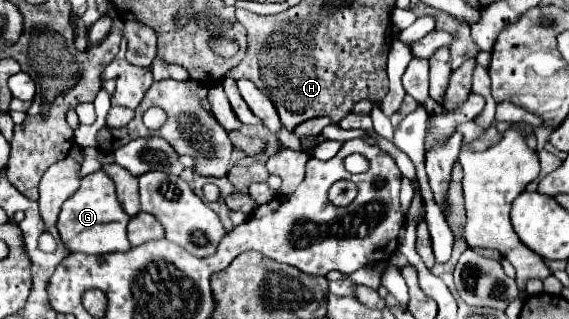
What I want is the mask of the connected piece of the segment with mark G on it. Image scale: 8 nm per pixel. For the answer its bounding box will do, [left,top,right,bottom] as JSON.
[57,171,131,255]

